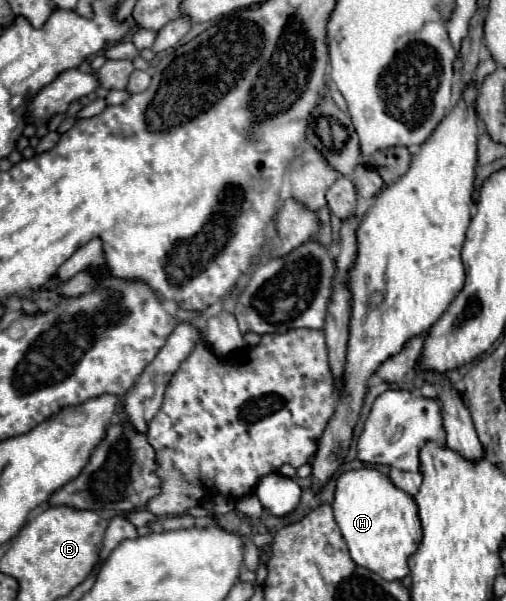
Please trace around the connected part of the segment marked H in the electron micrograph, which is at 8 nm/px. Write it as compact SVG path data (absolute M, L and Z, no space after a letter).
M366 466L342 472L336 480L332 508L350 556L358 566L376 572L384 580L402 580L410 572L408 558L414 554L414 548L418 548L418 540L422 540L418 506L414 498L396 488L386 474Z

